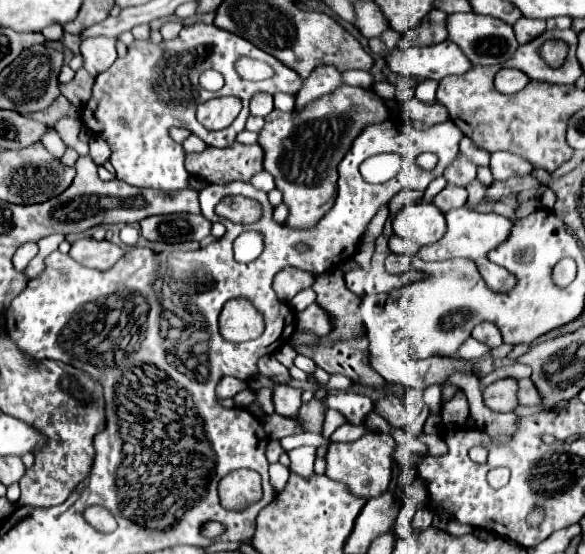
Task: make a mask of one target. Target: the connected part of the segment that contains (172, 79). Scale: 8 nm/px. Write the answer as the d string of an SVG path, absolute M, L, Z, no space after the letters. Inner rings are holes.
M195 23L183 27L179 37L169 43L163 41L159 45L151 45L151 41L135 41L125 57L119 57L107 71L97 75L93 95L81 111L81 119L89 131L101 135L109 143L111 163L115 167L117 179L145 189L189 189L189 177L185 175L183 165L185 151L169 137L171 127L185 127L193 131L209 147L229 147L237 141L237 133L245 129L245 121L249 117L249 99L255 93L295 95L301 89L303 81L305 79L297 71L289 69L273 55L257 49L243 37L237 37L215 25ZM239 57L255 57L273 65L275 77L265 81L247 81L239 77L235 69ZM205 69L217 69L225 77L225 85L217 93L209 93L199 87L197 77L199 71L203 73ZM221 95L239 97L243 109L231 127L209 131L195 119L195 107L207 99Z

